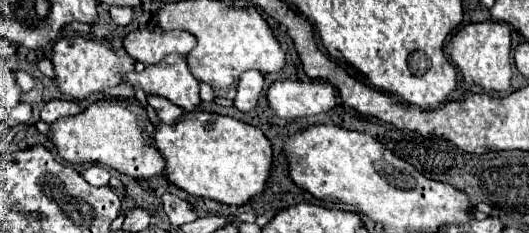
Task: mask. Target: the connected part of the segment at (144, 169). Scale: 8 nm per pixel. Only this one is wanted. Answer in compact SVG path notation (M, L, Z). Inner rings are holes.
M93 103L79 115L69 115L57 119L47 137L59 151L59 155L71 165L101 163L117 169L123 175L135 179L149 179L163 173L161 153L151 145L151 135L155 127L149 121L143 107L135 103Z

